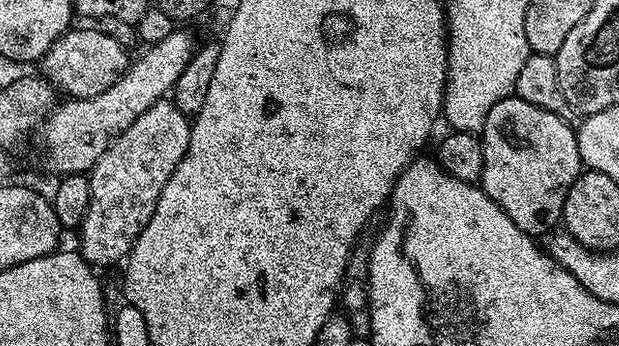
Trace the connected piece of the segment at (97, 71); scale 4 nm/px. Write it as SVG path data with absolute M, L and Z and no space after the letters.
M73 26L62 33L44 55L42 75L65 97L91 100L93 96L102 94L102 90L110 90L110 86L114 86L114 82L118 82L118 78L128 71L129 63L129 49L114 42L110 34L101 32L96 26L92 28Z

